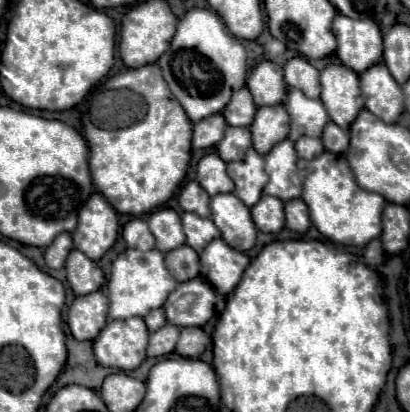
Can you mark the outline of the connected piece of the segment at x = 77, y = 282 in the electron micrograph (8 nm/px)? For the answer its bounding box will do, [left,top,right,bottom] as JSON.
[66,249,104,295]

